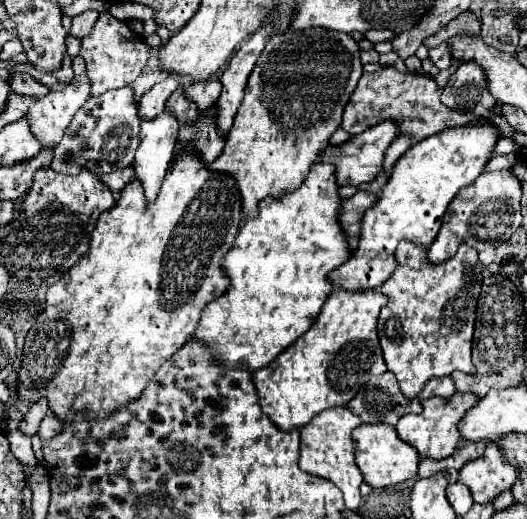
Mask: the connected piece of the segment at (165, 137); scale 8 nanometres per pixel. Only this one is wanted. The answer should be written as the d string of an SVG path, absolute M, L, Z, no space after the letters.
M162 112L154 120L142 120L140 146L136 150L132 168L134 178L140 180L148 202L156 200L166 170L174 158L178 136L178 120L170 112Z

